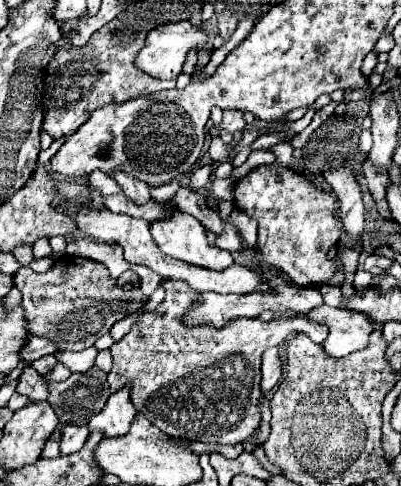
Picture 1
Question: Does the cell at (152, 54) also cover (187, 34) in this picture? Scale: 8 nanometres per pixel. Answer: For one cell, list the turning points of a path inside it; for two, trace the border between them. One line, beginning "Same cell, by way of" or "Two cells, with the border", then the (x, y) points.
Same cell, by way of (168, 43)

